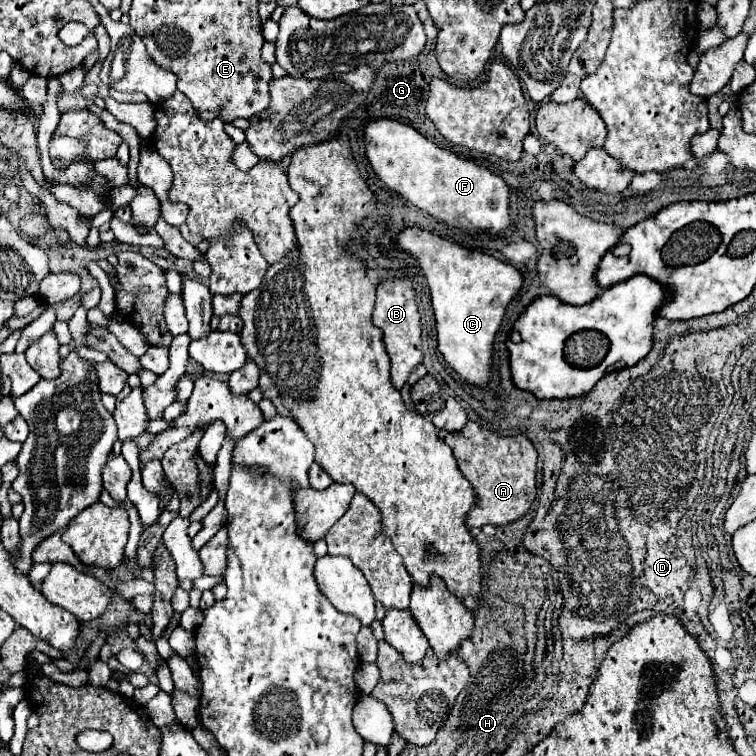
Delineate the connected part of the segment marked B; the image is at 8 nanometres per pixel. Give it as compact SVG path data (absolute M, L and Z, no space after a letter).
M389 277L377 285L377 301L373 311L373 323L383 331L383 343L391 359L391 383L401 389L415 365L423 361L421 353L421 323L415 303L415 291L409 279Z

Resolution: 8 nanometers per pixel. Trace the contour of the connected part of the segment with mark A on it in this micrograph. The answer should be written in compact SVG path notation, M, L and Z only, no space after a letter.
M469 421L467 427L447 433L439 431L439 437L451 447L457 457L461 473L473 485L477 503L467 513L467 527L483 527L483 525L507 525L527 513L535 499L535 465L537 451L525 435L517 437L499 437L479 423Z

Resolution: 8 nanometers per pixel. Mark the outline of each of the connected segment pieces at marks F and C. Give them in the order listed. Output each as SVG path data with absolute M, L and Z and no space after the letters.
M377 119L365 129L365 155L377 177L421 211L461 231L501 233L511 225L509 185L489 169L431 143L411 125Z
M407 227L395 237L399 249L413 255L423 269L437 319L437 343L445 361L471 385L485 387L491 379L493 341L505 309L523 287L523 275L511 263L487 253L465 249L431 231Z

